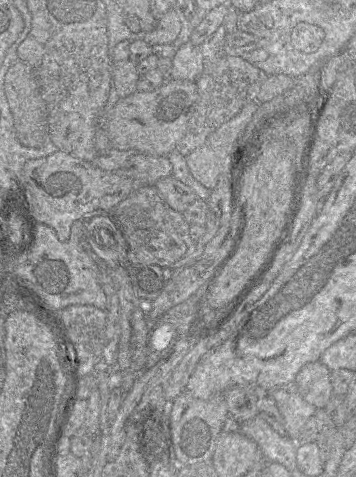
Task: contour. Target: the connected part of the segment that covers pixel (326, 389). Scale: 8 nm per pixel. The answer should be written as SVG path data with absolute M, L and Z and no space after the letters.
M320 361L305 365L295 378L300 395L317 409L324 409L333 396L331 371Z

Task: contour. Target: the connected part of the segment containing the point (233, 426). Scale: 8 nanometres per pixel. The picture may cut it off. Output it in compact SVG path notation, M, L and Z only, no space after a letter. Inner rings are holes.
M236 385L224 392L229 418L222 431L239 431L244 423L258 415L258 402L269 392L251 385Z

